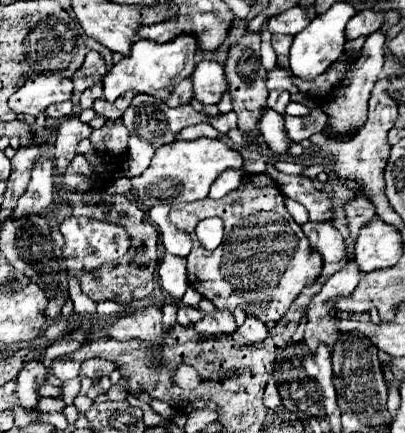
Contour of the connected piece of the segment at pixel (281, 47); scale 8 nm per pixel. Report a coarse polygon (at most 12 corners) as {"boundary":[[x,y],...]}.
{"boundary":[[272,33],[272,47],[278,55],[278,65],[288,69],[288,49],[294,35]]}

